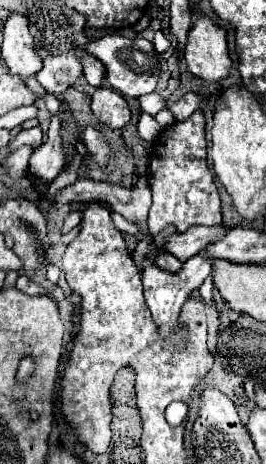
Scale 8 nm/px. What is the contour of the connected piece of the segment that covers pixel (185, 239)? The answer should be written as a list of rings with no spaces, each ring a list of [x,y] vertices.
[[[221,223],[221,225],[211,225],[211,227],[189,227],[185,233],[177,233],[171,235],[167,239],[167,245],[163,245],[165,251],[169,251],[171,255],[175,255],[181,263],[185,263],[187,259],[191,259],[195,253],[199,253],[201,249],[205,249],[207,245],[219,241],[225,237],[229,229]]]

